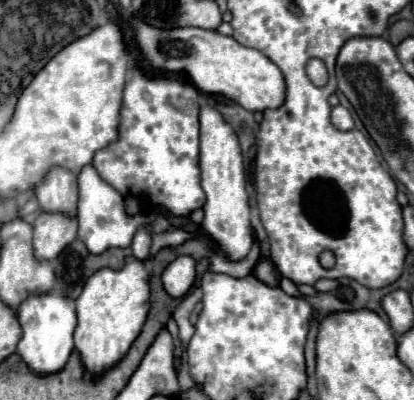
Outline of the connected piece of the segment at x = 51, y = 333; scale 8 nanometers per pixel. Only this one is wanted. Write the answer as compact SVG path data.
M36 292L30 294L18 306L18 320L22 324L24 336L18 342L16 352L24 362L38 374L52 374L64 368L70 352L74 350L74 328L76 328L76 308L74 300L56 292Z

